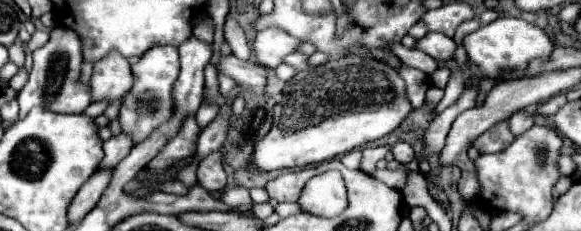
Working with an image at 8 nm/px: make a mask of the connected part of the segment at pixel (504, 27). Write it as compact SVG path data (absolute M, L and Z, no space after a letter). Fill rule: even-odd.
M497 18L491 24L479 26L475 32L467 34L463 40L463 46L467 50L467 56L471 62L475 62L483 76L489 78L501 78L503 74L511 72L525 72L529 68L529 62L535 58L549 58L553 52L553 40L545 34L545 30L521 20L521 18Z

